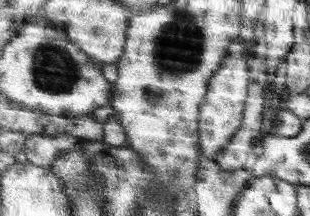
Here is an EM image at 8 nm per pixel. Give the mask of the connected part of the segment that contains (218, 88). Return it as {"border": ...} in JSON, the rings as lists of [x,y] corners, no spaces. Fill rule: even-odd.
{"border":[[[229,55],[227,61],[223,63],[223,69],[219,69],[217,75],[209,81],[209,93],[199,111],[198,132],[201,133],[204,152],[211,158],[227,148],[227,145],[231,145],[231,141],[239,135],[238,131],[246,116],[246,103],[250,99],[249,87],[253,84],[249,66],[245,59]]]}

